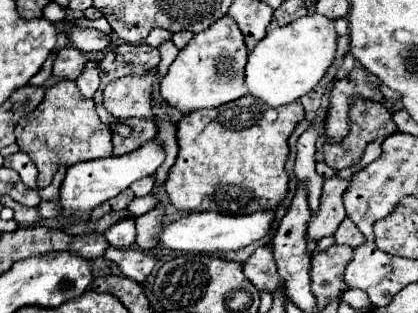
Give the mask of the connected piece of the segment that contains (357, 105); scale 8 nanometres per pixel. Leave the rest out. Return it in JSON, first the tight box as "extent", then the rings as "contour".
{"extent":[324,100,396,170],"contour":[[[354,100],[350,110],[350,134],[340,144],[324,144],[324,160],[334,170],[356,166],[372,140],[390,136],[396,130],[392,114],[384,104]]]}

